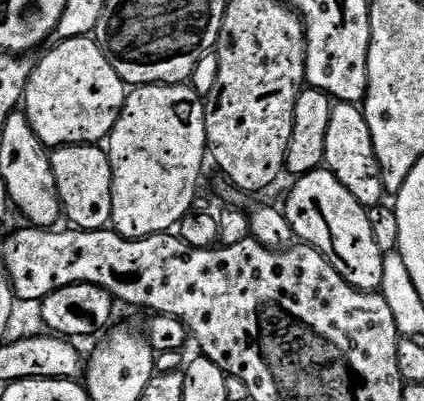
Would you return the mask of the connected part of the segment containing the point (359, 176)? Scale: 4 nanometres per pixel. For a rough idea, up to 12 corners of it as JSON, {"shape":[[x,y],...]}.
{"shape":[[332,104],[323,165],[365,207],[385,190],[359,105]]}

